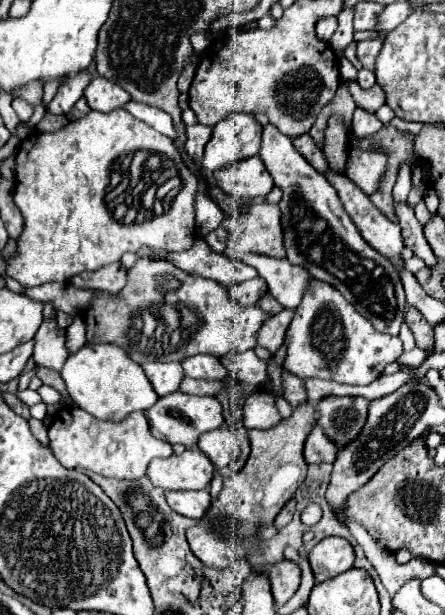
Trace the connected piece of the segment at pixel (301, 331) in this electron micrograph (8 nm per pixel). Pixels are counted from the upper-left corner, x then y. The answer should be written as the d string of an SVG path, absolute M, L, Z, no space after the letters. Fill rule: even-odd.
M312 278L294 320L286 332L288 354L284 368L298 378L326 378L340 384L370 384L382 370L400 358L402 342L388 334L378 334L370 320L360 316L348 300L330 284Z

